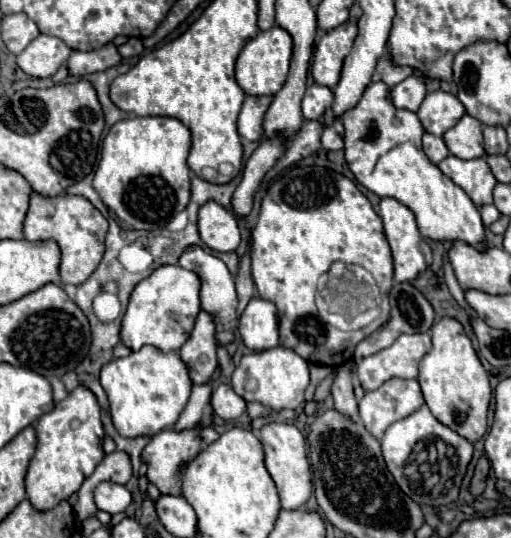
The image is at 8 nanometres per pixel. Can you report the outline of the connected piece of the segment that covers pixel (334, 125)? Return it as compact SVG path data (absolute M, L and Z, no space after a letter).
M333 120L321 132L321 146L325 150L341 150L343 148L343 124L341 120Z

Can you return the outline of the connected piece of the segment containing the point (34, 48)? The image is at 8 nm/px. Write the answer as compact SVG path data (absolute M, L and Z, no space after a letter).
M39 34L31 44L17 56L17 66L33 78L49 78L59 66L67 62L71 48L63 40L47 34Z

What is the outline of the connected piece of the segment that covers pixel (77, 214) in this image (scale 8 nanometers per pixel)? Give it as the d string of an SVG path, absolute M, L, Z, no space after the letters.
M37 192L29 198L29 210L25 216L23 236L31 242L35 240L55 240L61 248L61 282L63 284L83 284L93 270L99 266L105 252L105 234L107 218L83 196L59 194L59 196L41 196Z

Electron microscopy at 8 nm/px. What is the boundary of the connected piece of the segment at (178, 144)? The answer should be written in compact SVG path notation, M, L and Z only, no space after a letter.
M127 118L113 124L103 140L101 162L95 170L93 188L99 192L103 204L115 212L119 224L133 230L161 230L175 218L189 202L189 166L187 154L191 148L191 132L177 118Z

